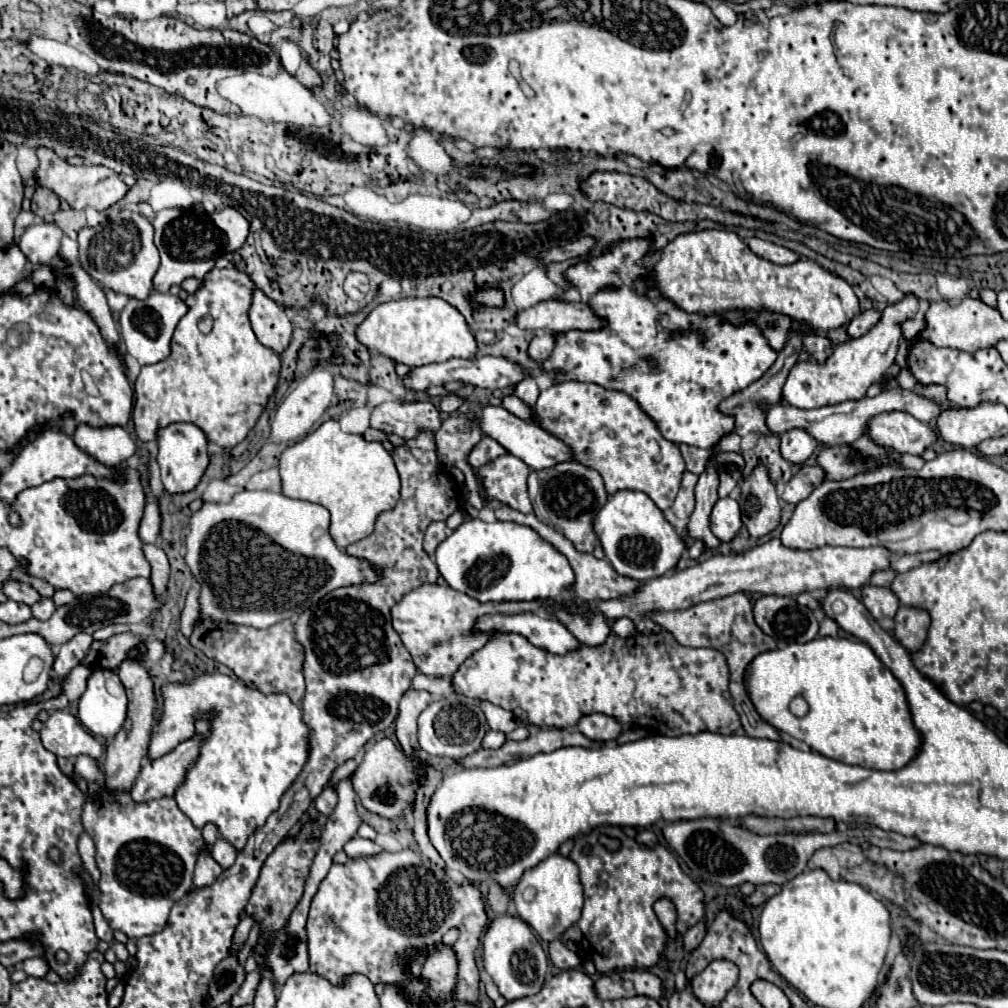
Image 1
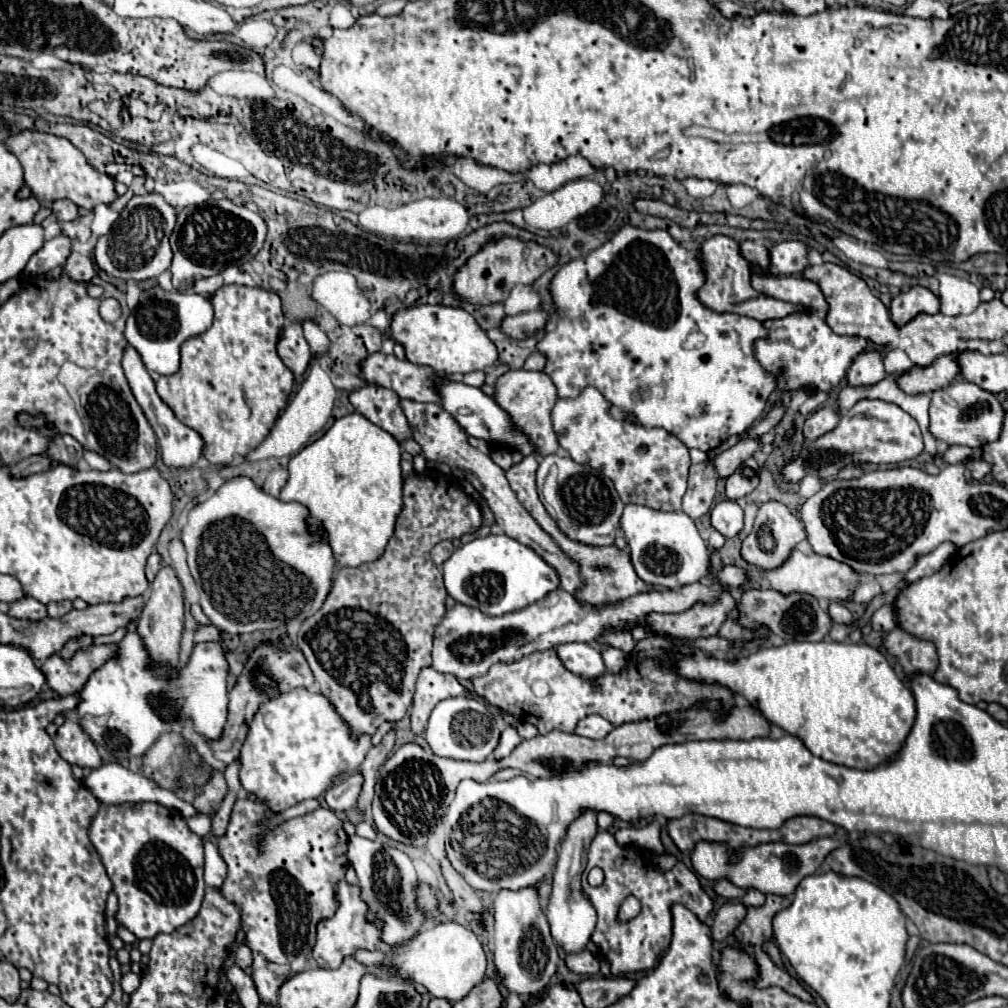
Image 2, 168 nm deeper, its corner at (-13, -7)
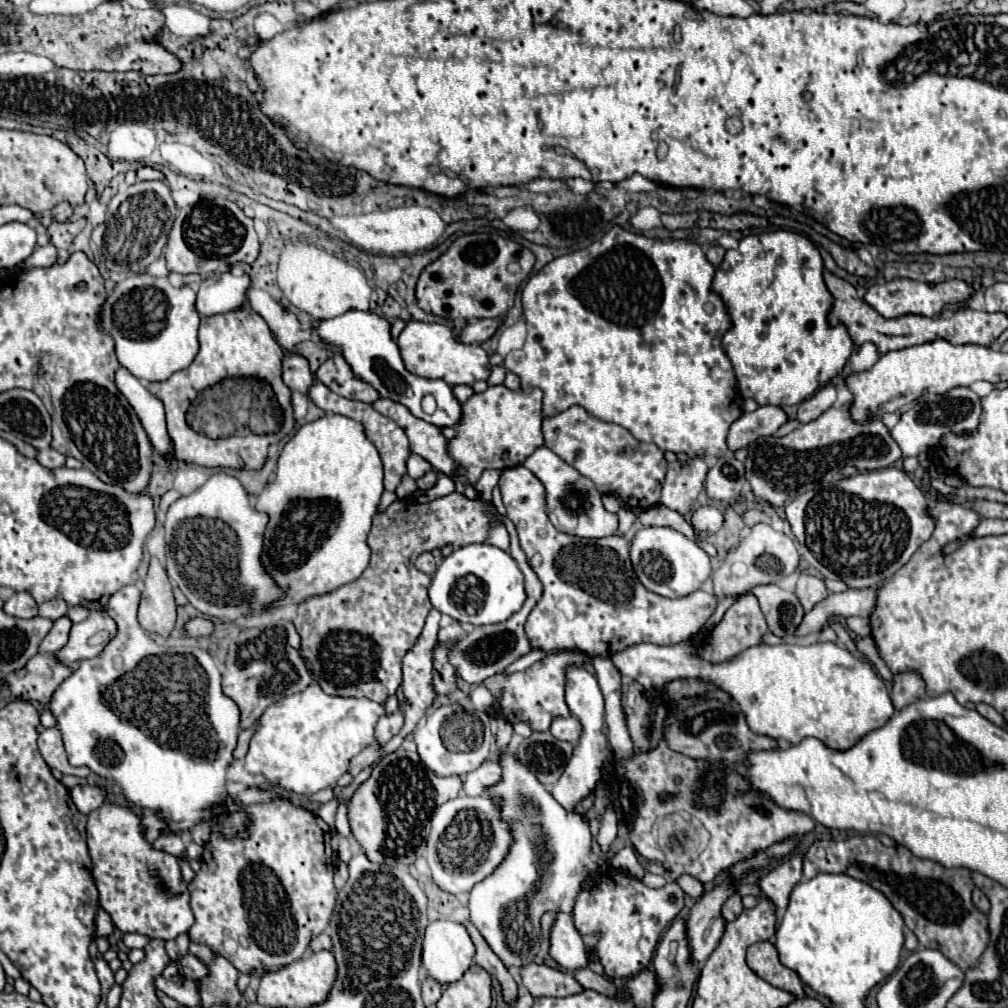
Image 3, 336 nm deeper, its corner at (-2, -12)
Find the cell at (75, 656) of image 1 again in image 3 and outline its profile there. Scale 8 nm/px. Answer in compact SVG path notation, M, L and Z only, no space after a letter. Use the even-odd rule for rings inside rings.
M68 617L56 619L52 631L44 637L40 649L42 649L42 651L48 651L48 653L60 651L60 649L66 645L66 639L68 639L68 635L70 635L70 627L72 627L72 621L70 621Z

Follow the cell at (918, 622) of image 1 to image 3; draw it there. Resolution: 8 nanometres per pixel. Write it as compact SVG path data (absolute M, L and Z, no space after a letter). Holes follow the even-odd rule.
M902 671L894 675L892 681L892 703L894 707L900 711L902 707L906 707L908 703L924 697L924 679L916 673L916 671Z

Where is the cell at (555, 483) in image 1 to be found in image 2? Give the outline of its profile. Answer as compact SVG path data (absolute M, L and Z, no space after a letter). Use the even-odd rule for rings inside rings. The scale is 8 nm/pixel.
M549 454L539 462L537 488L543 494L543 502L547 502L555 510L555 520L559 528L569 534L569 538L591 546L609 546L615 542L615 532L623 514L623 502L613 482L605 478L605 474L593 470L591 466L577 464L571 458Z

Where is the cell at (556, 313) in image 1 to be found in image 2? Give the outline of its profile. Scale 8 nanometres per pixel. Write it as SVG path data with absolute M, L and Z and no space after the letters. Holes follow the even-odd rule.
M531 310L525 314L505 316L499 330L511 338L529 338L535 330L543 328L547 322L547 314L543 310Z

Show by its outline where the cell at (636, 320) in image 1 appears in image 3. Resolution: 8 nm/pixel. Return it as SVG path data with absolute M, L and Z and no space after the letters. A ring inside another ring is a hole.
M612 227L602 239L594 241L590 247L578 249L564 257L556 257L542 271L530 277L530 281L526 283L522 291L528 337L522 349L508 353L504 365L508 371L520 377L524 391L530 391L532 387L540 387L544 391L544 401L542 401L544 417L556 415L572 405L582 405L590 415L608 423L616 423L628 429L638 441L656 443L664 451L686 453L690 457L696 457L696 455L722 457L728 453L728 447L726 447L728 429L734 423L734 419L742 415L742 395L736 387L738 381L734 375L734 367L730 367L730 359L726 359L726 353L722 351L722 335L726 333L726 327L730 327L730 315L726 315L726 305L712 291L714 271L716 271L714 265L706 259L706 255L696 243L648 239L644 235L636 235L622 227Z

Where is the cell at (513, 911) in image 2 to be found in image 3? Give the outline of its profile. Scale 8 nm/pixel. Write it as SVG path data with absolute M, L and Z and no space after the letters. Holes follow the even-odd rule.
M502 753L502 755L500 755L500 763L502 763L502 769L504 769L504 779L502 779L502 783L494 785L494 787L492 787L492 789L490 789L488 793L490 793L490 795L494 795L494 797L498 797L498 799L502 801L502 805L500 805L500 813L502 813L502 817L504 817L506 821L510 821L510 823L512 823L512 829L514 829L514 845L512 845L512 851L508 853L506 861L504 861L504 863L502 863L502 865L500 865L500 867L498 867L496 871L494 871L494 875L490 875L490 879L484 879L482 883L474 885L474 889L472 889L472 893L470 893L470 903L468 903L468 907L470 907L470 921L472 921L472 923L476 925L476 929L478 929L480 933L482 933L482 937L486 939L486 943L490 945L490 949L492 949L492 951L494 951L494 953L496 953L496 955L498 955L498 957L502 959L502 963L506 963L506 967L508 967L508 969L510 969L510 967L518 967L518 969L520 969L520 967L526 967L528 963L532 963L532 959L536 957L536 951L540 949L540 917L542 917L542 913L544 913L544 911L572 911L572 907L574 907L574 899L576 899L576 895L578 895L578 889L582 887L582 883L586 881L586 877L594 875L594 873L596 873L596 871L600 869L600 863L598 863L598 857L596 857L596 855L592 853L592 849L590 849L590 843L592 843L592 833L590 833L590 825L586 823L586 819L584 819L582 815L576 815L576 813L568 813L568 811L564 811L564 809L562 809L562 807L560 807L560 805L558 805L558 803L554 801L554 797L552 797L552 795L550 795L550 793L548 793L548 791L546 791L546 789L544 789L544 787L542 787L542 785L540 785L540 783L536 781L536 777L532 775L532 771L530 771L530 769L528 769L526 765L522 765L522 763L520 763L520 761L518 761L518 759L514 757L514 755L508 755L508 753ZM508 907L510 907L510 909L514 909L514 919L510 917L510 931L508 931L508 929L504 927L504 915L506 915L506 909L508 909Z

